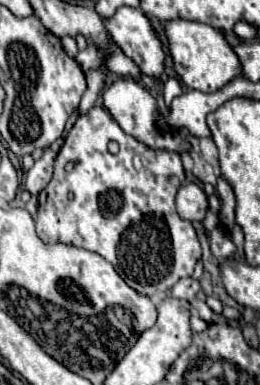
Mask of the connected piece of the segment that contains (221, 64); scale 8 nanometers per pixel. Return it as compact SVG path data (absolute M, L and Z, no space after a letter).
M174 20L166 24L166 36L174 58L174 68L188 88L210 94L220 90L234 78L242 76L242 64L238 54L228 44L224 34L214 26L202 22L190 22L190 20Z

